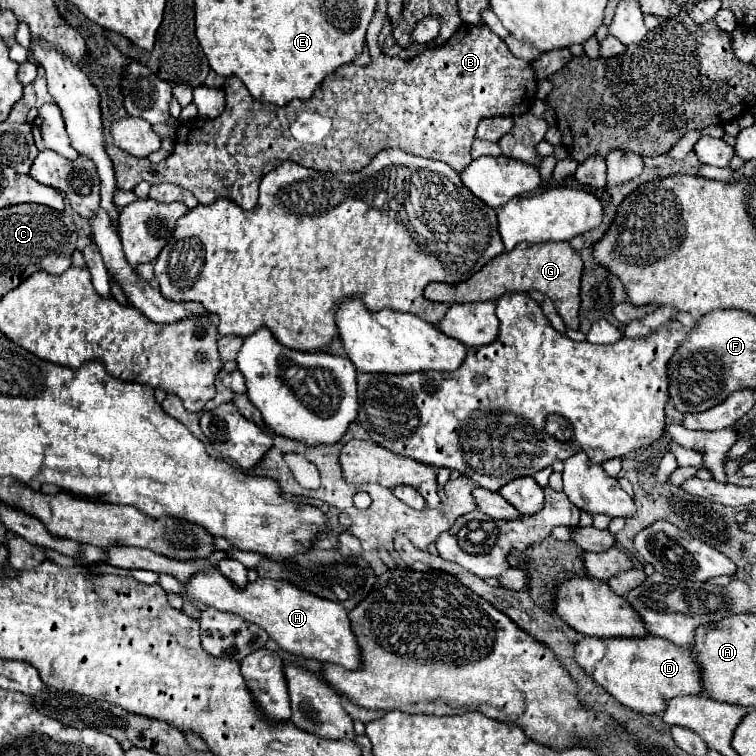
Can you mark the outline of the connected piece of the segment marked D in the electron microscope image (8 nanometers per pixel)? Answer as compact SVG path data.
M580 637L574 645L574 661L586 671L588 677L598 681L602 689L608 689L616 701L638 713L660 715L666 709L666 701L676 695L702 693L700 671L696 661L688 653L690 649L676 647L660 637Z

